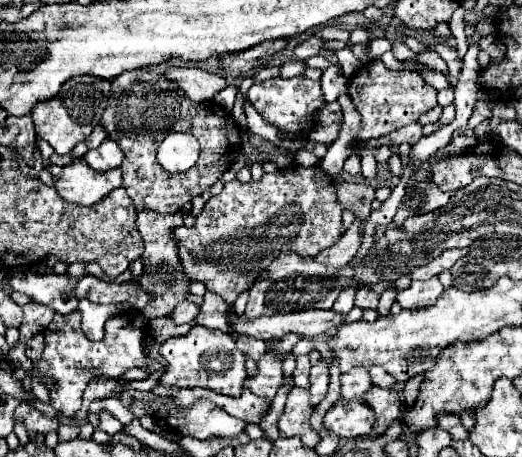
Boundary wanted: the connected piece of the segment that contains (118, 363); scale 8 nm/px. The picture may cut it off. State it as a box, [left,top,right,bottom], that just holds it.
[30,310,164,416]

